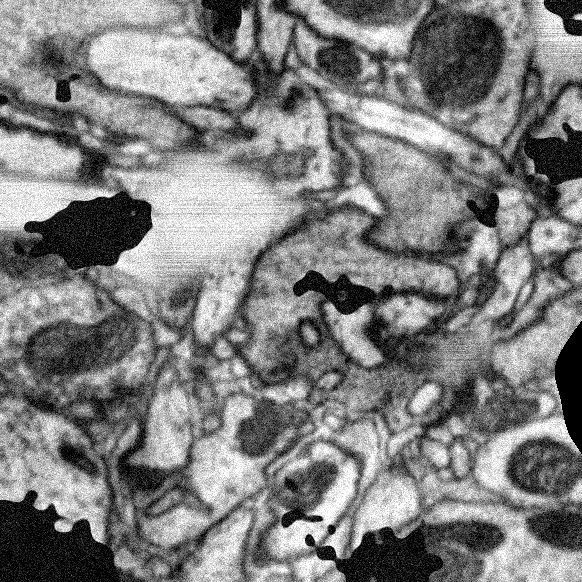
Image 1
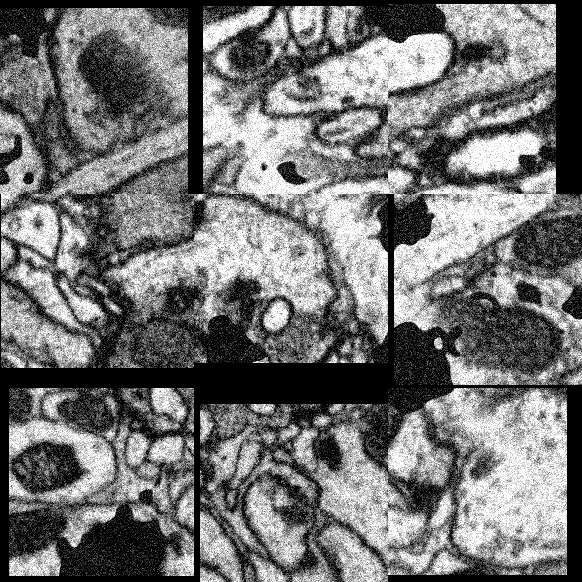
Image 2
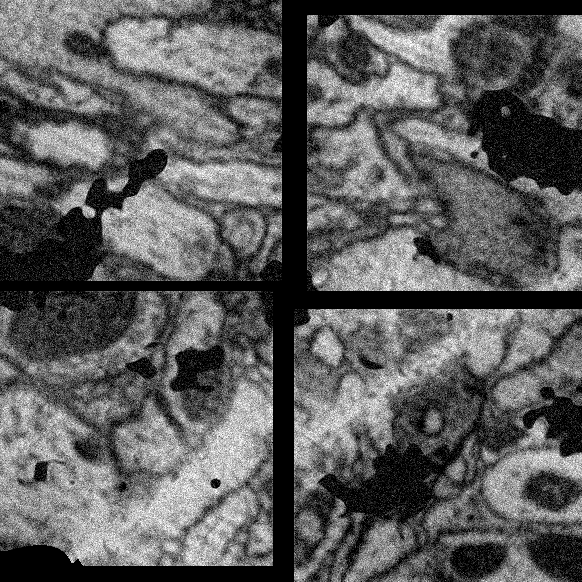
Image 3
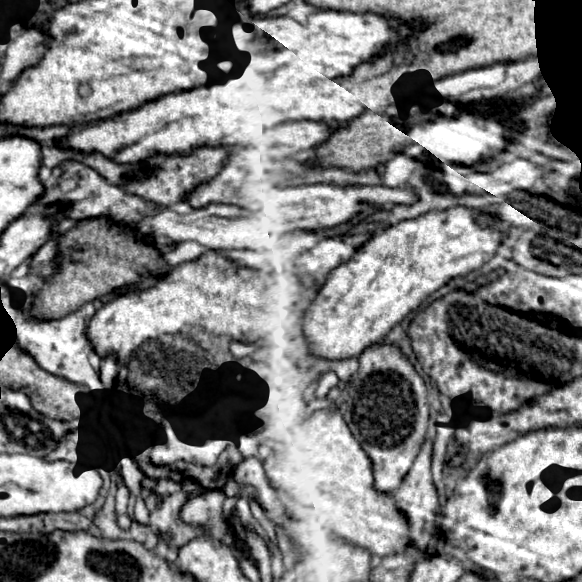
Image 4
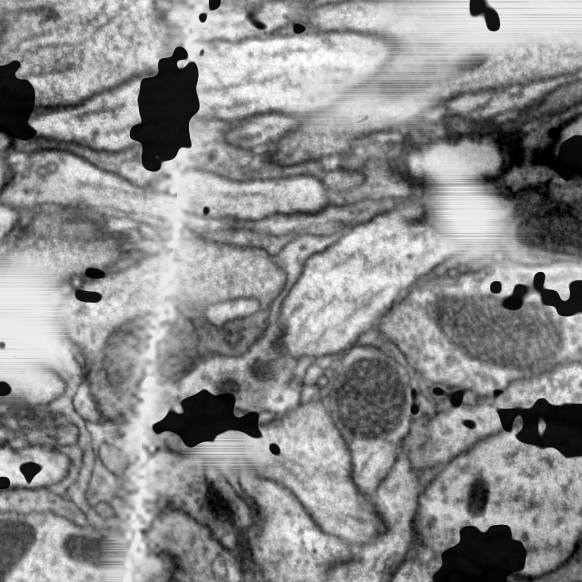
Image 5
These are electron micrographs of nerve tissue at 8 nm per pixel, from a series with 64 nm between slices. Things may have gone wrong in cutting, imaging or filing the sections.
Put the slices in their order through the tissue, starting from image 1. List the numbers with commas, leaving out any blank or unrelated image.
1, 2, 3, 4, 5

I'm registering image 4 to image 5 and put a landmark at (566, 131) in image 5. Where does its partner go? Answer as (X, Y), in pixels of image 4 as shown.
(544, 113)

